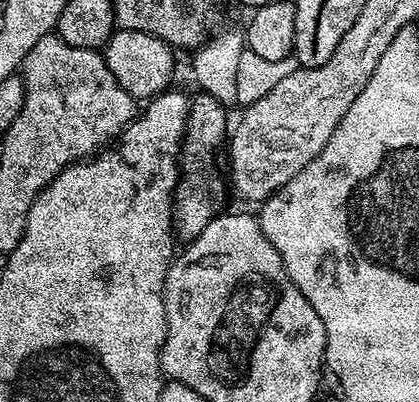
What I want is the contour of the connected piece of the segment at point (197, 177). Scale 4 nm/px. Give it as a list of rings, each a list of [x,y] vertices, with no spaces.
[[[199,94],[196,97],[191,100],[191,109],[187,115],[187,131],[183,134],[183,147],[181,149],[181,179],[175,188],[173,201],[173,231],[176,237],[183,242],[195,240],[197,234],[201,234],[201,230],[205,230],[205,226],[209,226],[209,222],[217,215],[215,204],[211,201],[211,179],[215,176],[215,155],[218,154],[222,144],[224,147],[229,136],[229,124],[227,128],[228,109],[212,96]]]

